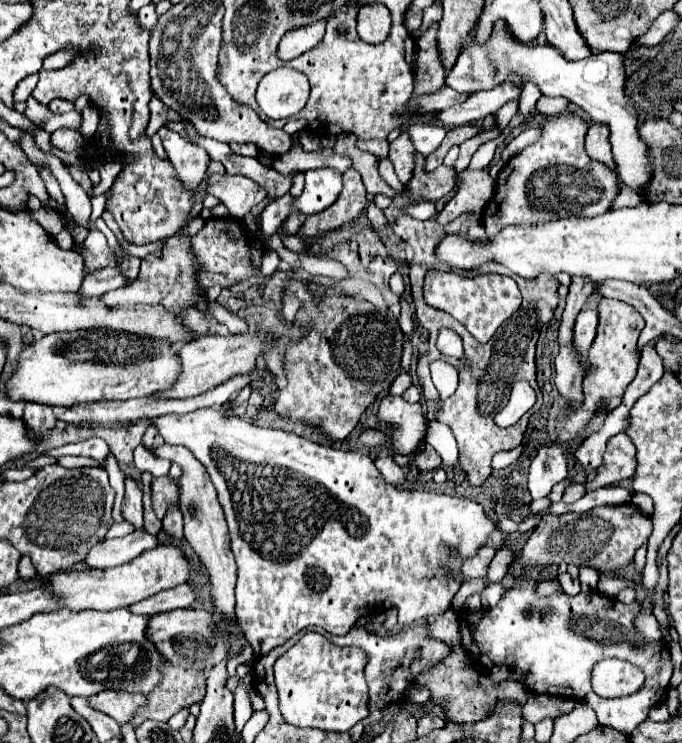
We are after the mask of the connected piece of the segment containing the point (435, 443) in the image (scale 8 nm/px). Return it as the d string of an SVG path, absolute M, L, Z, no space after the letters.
M431 420L427 424L427 434L425 434L425 442L431 444L443 458L443 464L447 464L449 468L455 466L457 462L457 444L455 444L455 438L451 434L451 430L437 422L437 420Z

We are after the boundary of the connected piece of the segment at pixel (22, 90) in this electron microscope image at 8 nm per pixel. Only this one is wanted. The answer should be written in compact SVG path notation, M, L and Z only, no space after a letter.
M31 74L31 76L23 78L15 88L15 102L25 102L31 96L37 82L39 82L39 74Z

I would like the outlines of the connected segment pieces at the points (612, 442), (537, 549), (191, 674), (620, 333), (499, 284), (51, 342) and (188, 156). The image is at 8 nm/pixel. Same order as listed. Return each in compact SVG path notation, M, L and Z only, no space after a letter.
M615 434L607 442L605 450L605 464L599 468L599 474L593 482L585 484L587 492L597 490L601 486L617 484L619 480L627 480L635 476L637 460L635 460L635 446L627 434Z
M633 504L597 506L583 514L567 512L561 516L545 514L519 556L509 564L513 580L521 580L527 568L551 568L557 564L575 564L579 568L591 566L597 572L617 572L633 562L635 552L647 544L653 532L653 522Z
M165 662L161 672L163 682L147 696L149 704L145 706L145 710L137 712L137 718L133 720L135 726L139 726L147 718L169 720L179 708L201 702L201 698L205 696L207 678L203 672L181 670L171 662Z
M601 298L597 304L597 314L599 314L597 336L595 336L595 342L589 350L591 352L589 362L595 366L595 370L583 380L583 394L585 394L583 406L575 414L567 412L567 414L557 418L557 438L561 442L577 438L585 430L593 412L601 404L607 404L609 410L617 408L621 404L621 398L623 398L627 384L635 378L635 372L637 372L637 364L639 364L637 340L639 340L639 334L645 326L645 320L639 314L639 310L627 302L621 302L621 300Z
M429 270L424 279L424 300L429 306L449 312L459 320L479 342L487 342L495 330L521 306L521 292L517 286L507 286L507 276L501 274L479 274L459 276L455 272Z
M77 330L77 332L53 332L39 336L35 344L25 346L19 356L17 374L7 382L11 398L43 402L53 406L75 406L99 400L129 400L139 396L151 396L175 386L181 374L181 358L171 344L141 338L137 334L125 334L117 330Z
M161 126L157 134L161 136L163 146L169 154L169 160L177 168L177 174L183 180L183 184L187 188L197 188L209 168L211 158L207 150L187 142L181 134L169 130L167 126Z

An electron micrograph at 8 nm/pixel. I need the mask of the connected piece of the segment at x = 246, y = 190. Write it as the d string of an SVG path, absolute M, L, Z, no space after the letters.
M209 174L205 190L219 198L235 218L243 218L265 198L257 182L239 174Z

